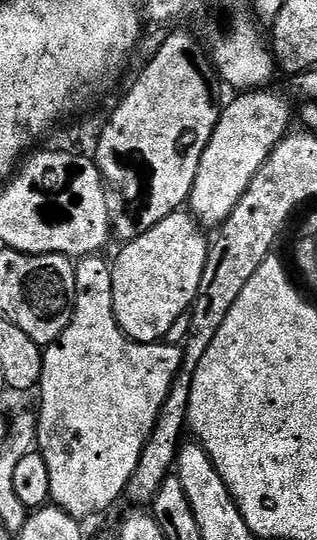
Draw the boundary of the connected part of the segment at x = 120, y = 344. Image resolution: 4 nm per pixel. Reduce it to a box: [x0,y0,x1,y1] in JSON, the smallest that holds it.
[36,254,184,521]

